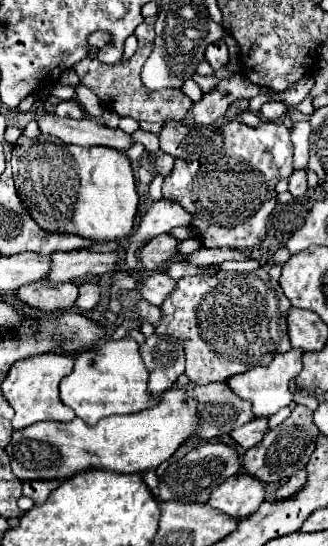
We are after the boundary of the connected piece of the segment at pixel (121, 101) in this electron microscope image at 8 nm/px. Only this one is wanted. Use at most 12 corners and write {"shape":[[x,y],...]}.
{"shape":[[154,27],[136,29],[138,51],[116,65],[82,59],[72,69],[106,107],[136,121],[182,121],[192,101],[148,91],[140,71]]}

